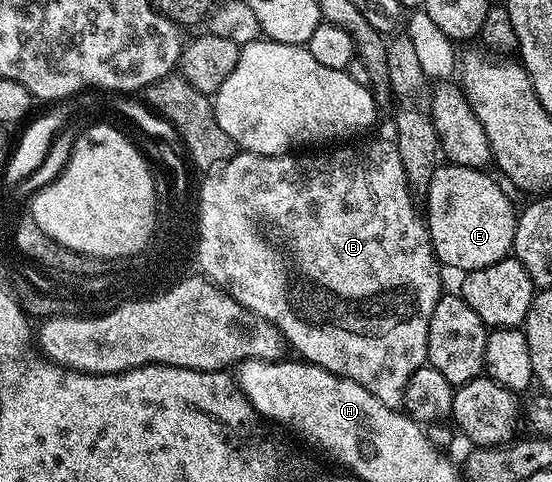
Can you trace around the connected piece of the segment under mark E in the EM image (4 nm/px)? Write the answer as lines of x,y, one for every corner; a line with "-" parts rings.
439,164
430,181
430,189
424,200
426,206
426,226
432,243
433,255
445,268
467,273
496,264
507,258
512,251
514,233
517,225
517,208
505,191
488,175
489,172
477,167

